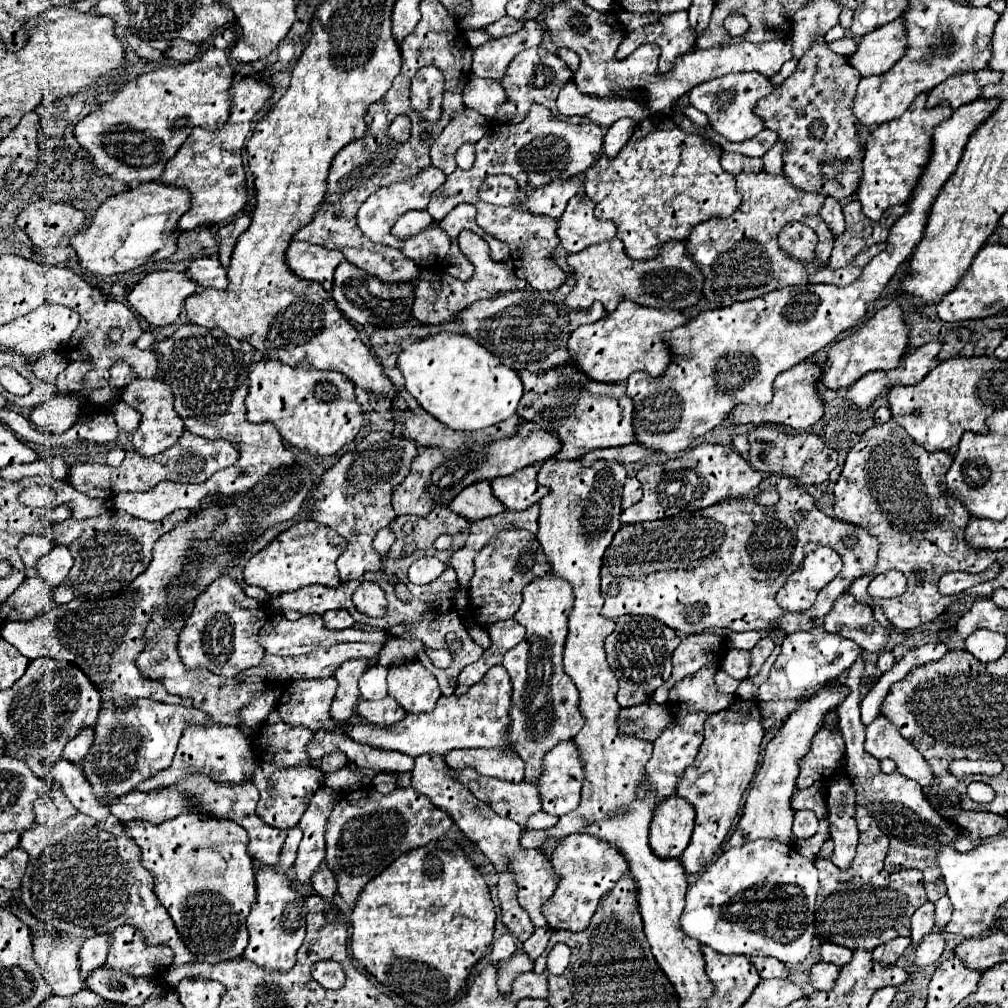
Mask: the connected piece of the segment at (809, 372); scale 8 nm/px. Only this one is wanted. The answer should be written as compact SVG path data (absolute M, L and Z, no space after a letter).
M802 362L788 372L782 372L774 384L774 398L766 406L738 406L734 408L736 424L782 424L794 430L806 430L814 426L824 414L824 402L818 396L818 380L822 376L822 368L814 362Z

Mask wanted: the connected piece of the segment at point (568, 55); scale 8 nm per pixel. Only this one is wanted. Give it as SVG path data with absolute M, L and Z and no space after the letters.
M556 48L556 56L558 58L562 58L574 72L578 70L578 64L580 64L580 60L578 60L578 56L576 56L576 52L574 50L570 50L570 48Z

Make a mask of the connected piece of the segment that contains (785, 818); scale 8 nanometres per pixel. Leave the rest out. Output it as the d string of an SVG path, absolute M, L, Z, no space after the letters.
M828 684L788 716L788 720L782 724L782 728L776 732L776 736L766 746L762 764L756 772L756 778L752 782L752 788L750 788L746 804L744 804L744 814L742 814L734 834L730 836L728 846L724 846L724 848L744 846L744 844L758 840L758 838L778 840L782 844L794 844L796 842L796 836L792 834L794 812L790 808L790 798L796 790L796 776L800 770L798 762L800 762L800 758L806 756L812 738L816 736L816 732L822 726L824 714L828 710L836 708L844 698L846 698L846 686Z

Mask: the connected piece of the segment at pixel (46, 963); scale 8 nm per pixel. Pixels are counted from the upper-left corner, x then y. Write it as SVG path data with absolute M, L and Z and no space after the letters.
M34 932L34 958L42 970L44 980L58 996L72 996L84 988L80 980L78 954L84 938L66 938L56 932Z

